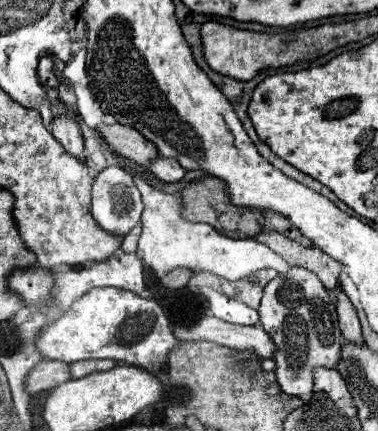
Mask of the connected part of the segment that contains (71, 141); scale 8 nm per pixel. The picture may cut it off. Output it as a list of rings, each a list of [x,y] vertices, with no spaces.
[[[45,89],[49,101],[53,103],[53,111],[55,111],[55,121],[53,121],[53,137],[65,147],[67,153],[71,153],[73,157],[85,161],[85,153],[83,153],[83,137],[81,137],[81,131],[77,127],[77,123],[69,117],[69,115],[63,115],[57,101],[57,91],[55,89]]]

